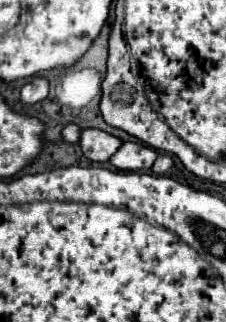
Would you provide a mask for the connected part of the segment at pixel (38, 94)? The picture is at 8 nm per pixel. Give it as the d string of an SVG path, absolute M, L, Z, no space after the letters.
M42 76L32 78L24 88L22 88L22 102L24 104L34 104L40 102L48 96L48 80Z

